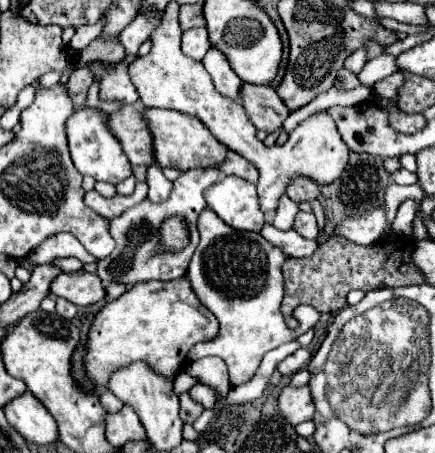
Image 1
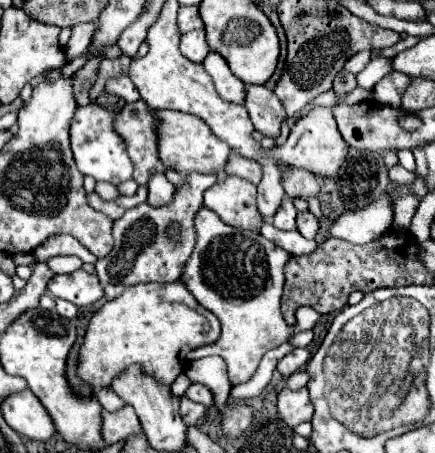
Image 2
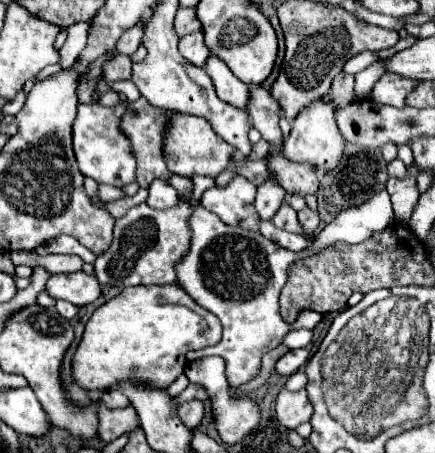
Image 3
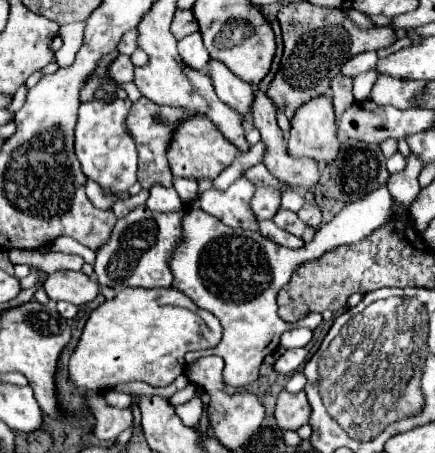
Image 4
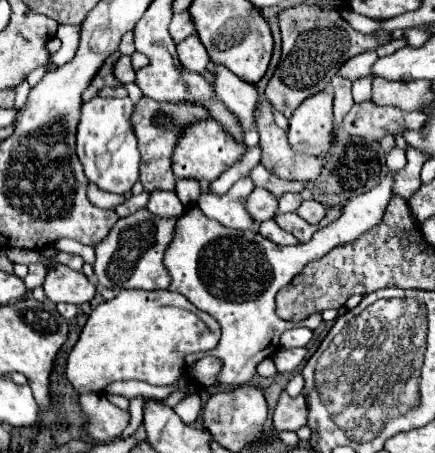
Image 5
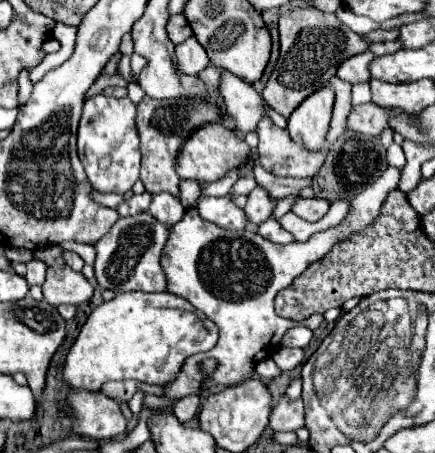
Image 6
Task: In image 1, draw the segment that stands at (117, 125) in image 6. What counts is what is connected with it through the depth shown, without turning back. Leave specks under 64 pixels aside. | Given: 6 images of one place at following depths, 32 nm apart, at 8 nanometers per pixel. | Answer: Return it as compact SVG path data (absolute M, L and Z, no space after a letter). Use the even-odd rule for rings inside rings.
M84 108L72 114L66 120L66 136L68 136L68 148L70 148L72 162L80 174L88 174L94 180L102 180L110 184L118 184L132 174L130 162L124 156L120 142L108 132L108 124L104 124L104 112L94 110L94 108Z

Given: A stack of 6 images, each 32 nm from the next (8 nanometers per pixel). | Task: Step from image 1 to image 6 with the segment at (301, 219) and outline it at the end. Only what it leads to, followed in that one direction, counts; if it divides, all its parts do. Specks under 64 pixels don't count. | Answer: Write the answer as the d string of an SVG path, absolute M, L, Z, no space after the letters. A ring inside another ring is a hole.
M298 198L292 212L308 222L318 222L328 212L328 208L330 208L330 202L324 198L310 198L310 200Z

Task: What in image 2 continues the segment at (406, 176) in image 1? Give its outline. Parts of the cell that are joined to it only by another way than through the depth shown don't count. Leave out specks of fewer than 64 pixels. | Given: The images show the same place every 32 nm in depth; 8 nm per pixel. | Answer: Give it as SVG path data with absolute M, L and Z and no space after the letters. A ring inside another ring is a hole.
M400 164L394 166L392 170L388 170L389 178L401 185L411 184L415 181L417 174L415 172L409 172Z

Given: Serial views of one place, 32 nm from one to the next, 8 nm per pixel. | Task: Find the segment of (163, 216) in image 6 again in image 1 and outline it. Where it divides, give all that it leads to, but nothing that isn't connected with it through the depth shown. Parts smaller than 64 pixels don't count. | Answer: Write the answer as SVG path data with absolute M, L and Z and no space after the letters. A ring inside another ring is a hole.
M158 164L146 168L146 184L150 200L166 200L168 192L172 190L172 182L162 174L162 168Z

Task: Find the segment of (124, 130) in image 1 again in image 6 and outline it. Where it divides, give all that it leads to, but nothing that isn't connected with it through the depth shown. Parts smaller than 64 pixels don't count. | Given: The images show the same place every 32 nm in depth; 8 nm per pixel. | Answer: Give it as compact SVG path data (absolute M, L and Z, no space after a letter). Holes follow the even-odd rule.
M144 96L144 100L136 106L136 130L140 136L142 152L140 180L144 182L144 188L150 194L172 192L174 196L178 196L180 178L174 170L176 152L180 150L180 144L186 140L186 134L192 128L198 128L206 122L220 122L220 116L216 116L216 108L208 108L204 100L152 100Z

